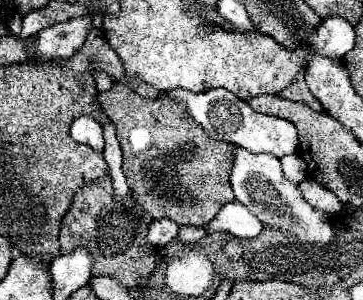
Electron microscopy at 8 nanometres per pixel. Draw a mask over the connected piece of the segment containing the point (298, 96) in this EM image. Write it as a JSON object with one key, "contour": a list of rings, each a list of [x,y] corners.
{"contour":[[[303,72],[297,74],[297,78],[293,80],[293,84],[291,84],[287,90],[279,92],[279,96],[281,96],[281,98],[287,98],[287,100],[293,100],[293,102],[303,102],[303,104],[307,104],[309,108],[319,110],[319,112],[323,110],[323,106],[319,104],[319,100],[309,92],[309,88],[307,88],[307,84],[305,84],[305,78],[303,78]]]}

